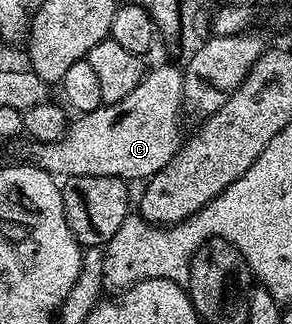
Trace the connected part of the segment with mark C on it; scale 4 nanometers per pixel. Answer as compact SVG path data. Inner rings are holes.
M162 64L143 75L142 81L120 102L103 104L102 107L91 112L81 113L78 121L67 127L66 134L59 140L47 144L31 143L29 159L39 168L50 173L55 178L69 178L72 176L115 176L127 182L139 180L145 182L155 176L172 158L184 143L182 136L182 112L184 101L182 99L182 74L181 67L173 68L170 64Z

